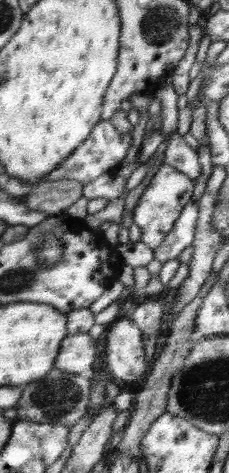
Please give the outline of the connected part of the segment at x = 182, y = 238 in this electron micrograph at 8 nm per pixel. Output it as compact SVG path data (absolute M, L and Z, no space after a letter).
M190 200L181 211L174 227L168 232L164 241L154 249L154 257L162 263L177 258L186 247L193 243L199 216L199 205Z

